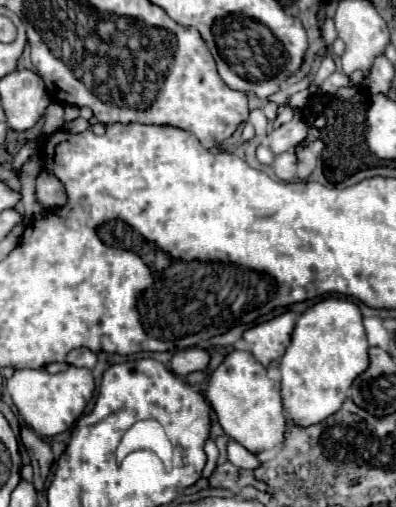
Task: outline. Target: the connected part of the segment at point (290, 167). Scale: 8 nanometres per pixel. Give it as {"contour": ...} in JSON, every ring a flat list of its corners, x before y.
{"contour":[[294,151,282,153,274,159,274,173,282,181,294,181,296,179,296,155]]}

